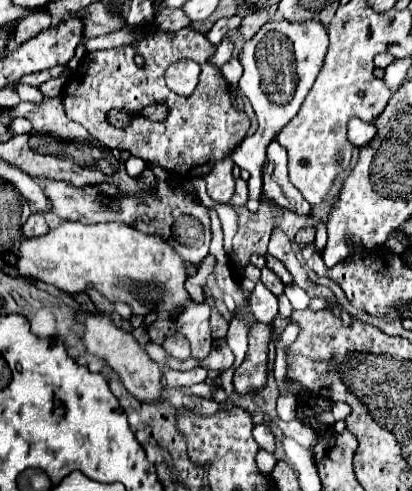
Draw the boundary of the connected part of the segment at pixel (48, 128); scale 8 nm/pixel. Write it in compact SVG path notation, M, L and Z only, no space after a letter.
M43 98L43 102L27 114L27 120L33 124L33 130L37 132L47 132L47 134L55 134L61 136L65 140L73 140L73 138L89 138L89 132L67 118L65 110L63 110L63 100L57 98Z

